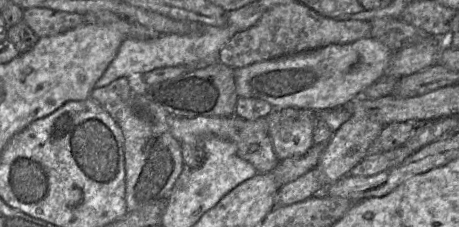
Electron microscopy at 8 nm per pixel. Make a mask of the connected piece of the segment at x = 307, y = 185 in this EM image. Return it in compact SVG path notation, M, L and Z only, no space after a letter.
M315 168L308 171L294 181L280 186L275 206L286 206L303 202L320 193L321 181L318 179Z

